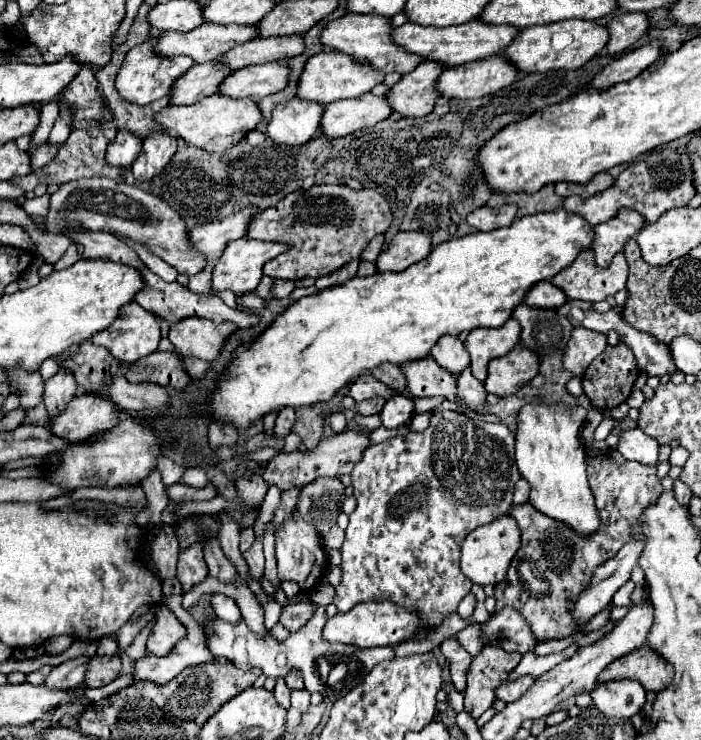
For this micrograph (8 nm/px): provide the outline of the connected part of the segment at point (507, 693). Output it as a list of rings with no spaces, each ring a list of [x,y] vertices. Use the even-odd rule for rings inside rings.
[[[521,677],[521,679],[515,679],[515,681],[507,681],[507,683],[503,683],[503,685],[499,685],[497,687],[497,691],[495,691],[495,697],[497,699],[501,699],[501,701],[505,701],[505,703],[511,703],[511,701],[517,701],[531,685],[533,685],[533,677]]]

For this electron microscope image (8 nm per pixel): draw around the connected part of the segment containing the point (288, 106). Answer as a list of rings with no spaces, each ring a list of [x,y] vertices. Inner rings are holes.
[[[297,97],[283,101],[273,109],[267,135],[273,143],[303,145],[319,133],[323,111],[325,105],[317,101],[305,101]]]

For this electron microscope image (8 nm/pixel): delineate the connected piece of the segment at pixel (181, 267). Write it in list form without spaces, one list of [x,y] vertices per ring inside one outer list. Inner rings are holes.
[[[107,177],[77,179],[61,185],[51,195],[47,233],[57,233],[57,225],[53,223],[53,211],[57,209],[63,209],[65,215],[69,215],[69,219],[81,219],[81,223],[85,223],[85,227],[93,227],[93,231],[115,231],[129,239],[137,239],[137,243],[145,243],[155,255],[159,255],[163,261],[175,267],[177,273],[185,273],[191,277],[197,271],[205,269],[205,255],[191,247],[183,217],[163,199],[143,191],[137,185],[117,183]]]

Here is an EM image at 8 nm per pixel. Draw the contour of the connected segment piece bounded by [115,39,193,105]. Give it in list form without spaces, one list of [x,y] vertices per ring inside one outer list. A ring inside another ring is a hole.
[[[149,39],[137,47],[133,47],[127,57],[125,57],[125,63],[121,65],[121,71],[117,75],[117,91],[121,93],[121,97],[125,97],[127,101],[131,103],[137,103],[137,105],[149,105],[153,103],[155,99],[161,99],[165,95],[171,93],[175,81],[185,75],[189,71],[189,67],[193,65],[193,59],[191,57],[163,57],[163,55],[157,55],[157,49],[155,49],[155,41]],[[171,63],[173,63],[173,79],[171,79]]]

